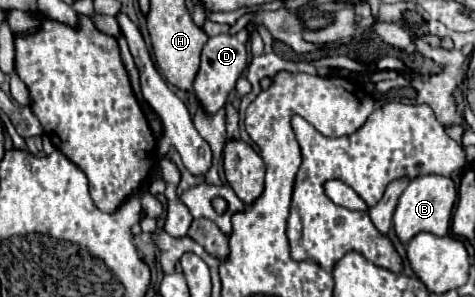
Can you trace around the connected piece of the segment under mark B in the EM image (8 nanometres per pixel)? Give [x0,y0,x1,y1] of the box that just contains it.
[393,174,457,244]

